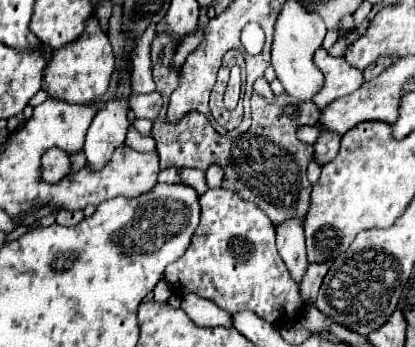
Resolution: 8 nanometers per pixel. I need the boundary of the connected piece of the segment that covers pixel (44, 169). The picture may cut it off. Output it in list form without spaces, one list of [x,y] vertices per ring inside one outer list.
[[[57,147],[47,149],[41,159],[41,179],[47,183],[57,183],[69,173],[69,155]]]

